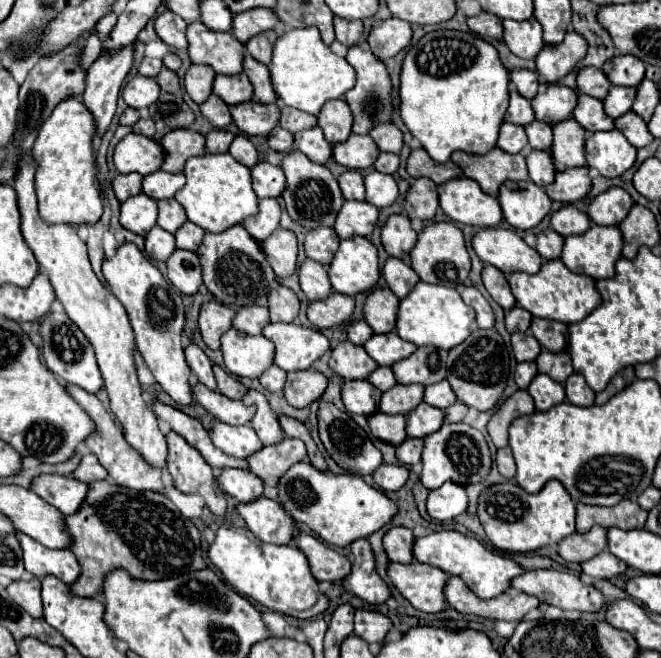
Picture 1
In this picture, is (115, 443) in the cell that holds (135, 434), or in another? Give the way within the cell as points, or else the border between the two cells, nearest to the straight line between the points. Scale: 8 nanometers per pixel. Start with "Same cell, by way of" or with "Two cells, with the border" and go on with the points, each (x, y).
Two cells, with the border (109, 410), (123, 429), (126, 441), (138, 453), (141, 453), (142, 457), (150, 465), (163, 468)

